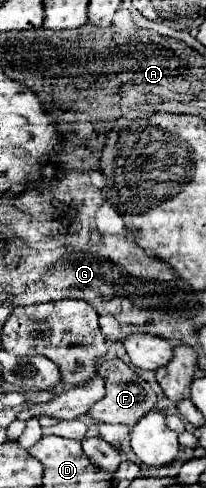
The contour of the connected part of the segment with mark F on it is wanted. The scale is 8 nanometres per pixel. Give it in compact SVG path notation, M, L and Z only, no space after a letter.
M119 360L103 362L97 370L97 376L105 382L105 396L101 400L97 400L97 404L93 404L87 414L97 424L125 424L131 428L143 414L147 414L149 410L155 410L157 396L155 396L153 388L123 360L121 362Z

